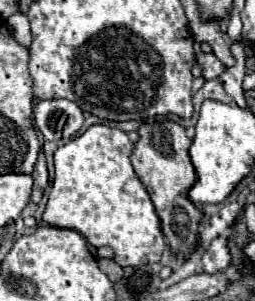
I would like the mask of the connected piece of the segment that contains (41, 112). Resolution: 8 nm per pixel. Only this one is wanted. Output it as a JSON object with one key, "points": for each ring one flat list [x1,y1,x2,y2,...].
{"points":[[41,100,35,110,35,126,43,132,45,140,61,140,67,120,75,116,75,128,81,128,81,108,71,100]]}

